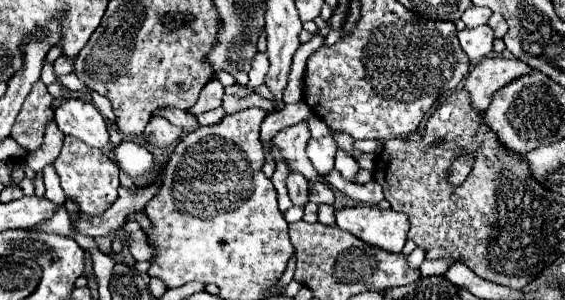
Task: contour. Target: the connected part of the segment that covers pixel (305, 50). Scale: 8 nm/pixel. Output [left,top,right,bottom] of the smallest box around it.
[282,33,324,103]

